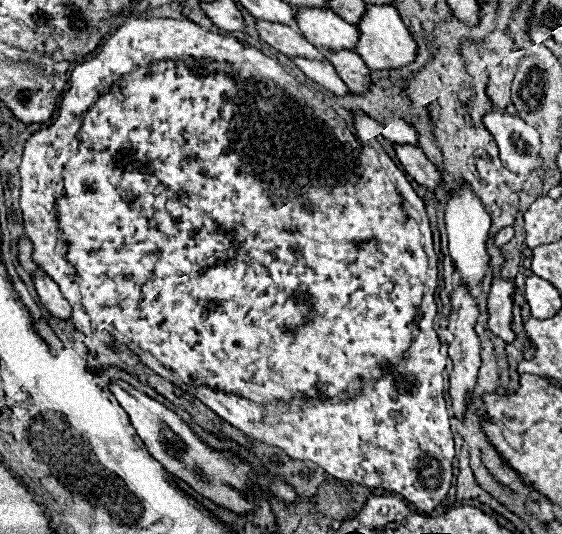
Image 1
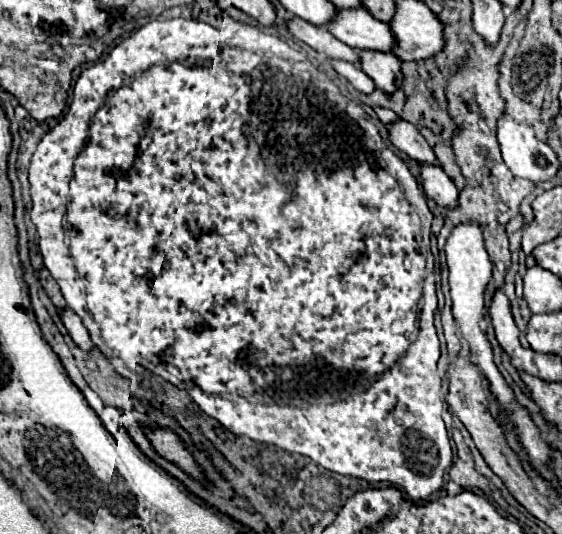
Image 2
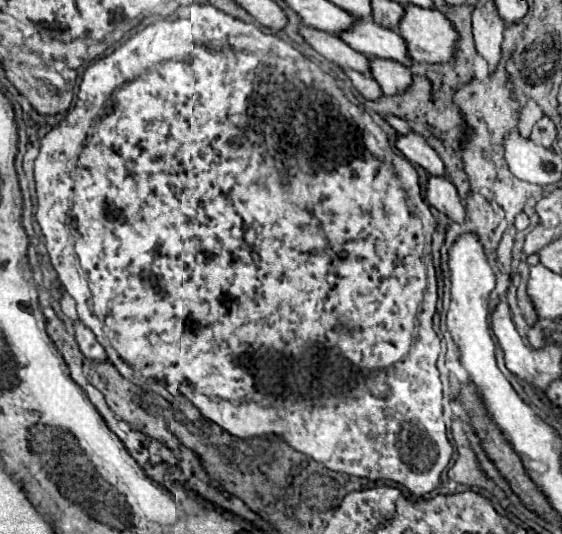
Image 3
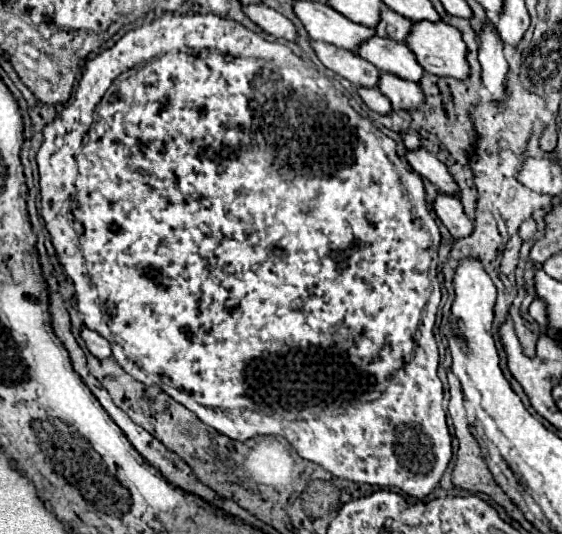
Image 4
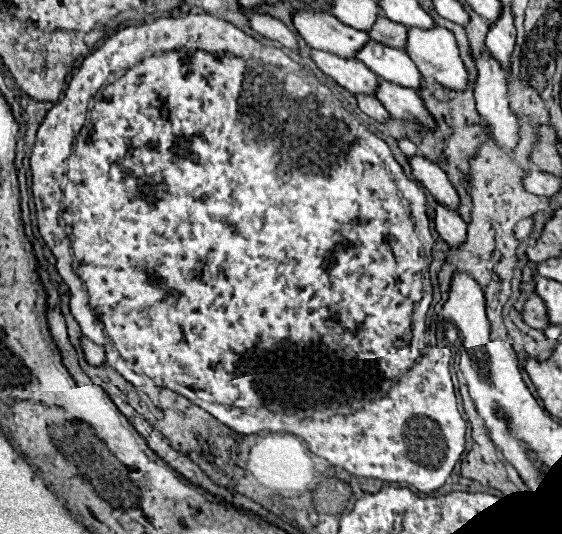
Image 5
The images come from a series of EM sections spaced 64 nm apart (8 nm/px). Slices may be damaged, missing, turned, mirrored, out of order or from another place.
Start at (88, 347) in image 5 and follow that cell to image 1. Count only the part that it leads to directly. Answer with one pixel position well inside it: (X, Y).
(46, 289)

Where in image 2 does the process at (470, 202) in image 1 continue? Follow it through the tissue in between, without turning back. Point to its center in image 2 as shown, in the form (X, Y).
(470, 269)

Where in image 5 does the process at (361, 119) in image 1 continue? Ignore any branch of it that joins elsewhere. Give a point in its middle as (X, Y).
(433, 179)

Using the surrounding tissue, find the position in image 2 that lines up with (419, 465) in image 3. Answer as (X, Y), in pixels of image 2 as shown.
(421, 464)

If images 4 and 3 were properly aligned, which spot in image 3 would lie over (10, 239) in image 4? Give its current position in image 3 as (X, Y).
(10, 247)

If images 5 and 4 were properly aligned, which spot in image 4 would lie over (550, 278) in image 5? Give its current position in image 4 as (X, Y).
(561, 277)

